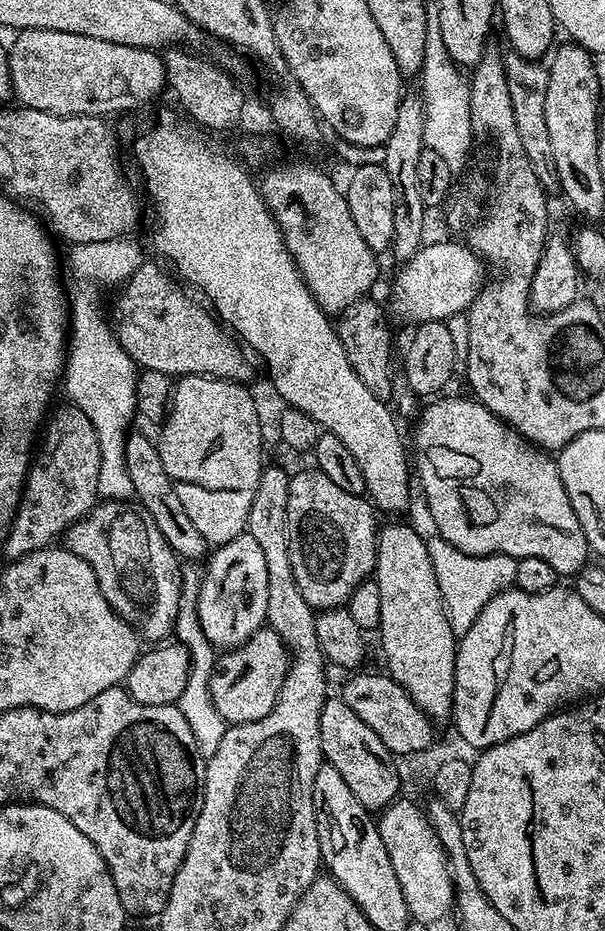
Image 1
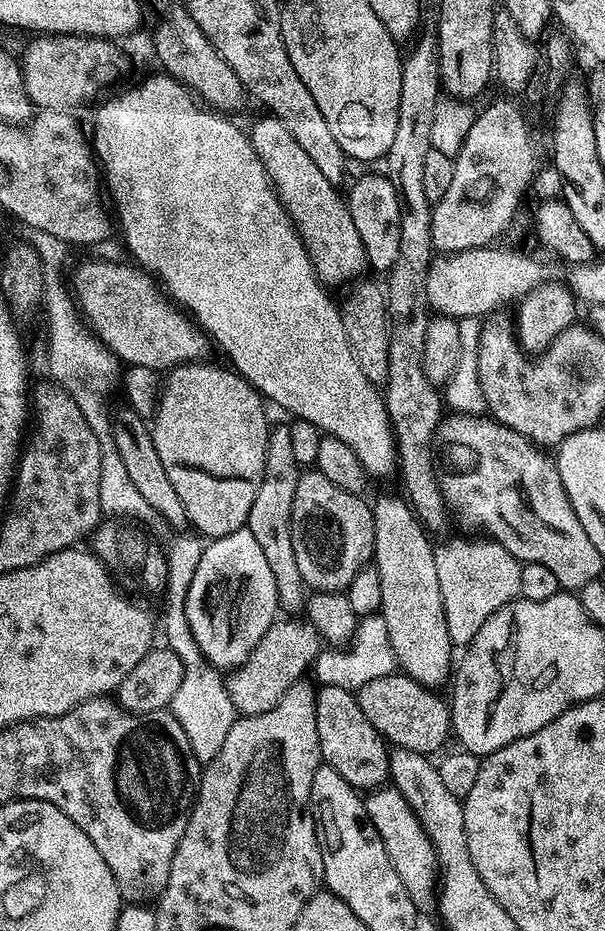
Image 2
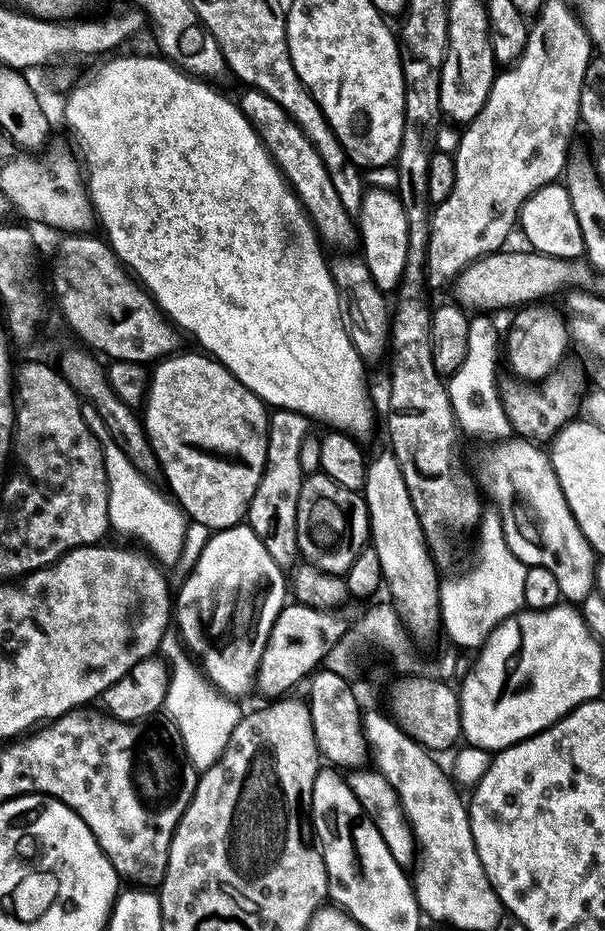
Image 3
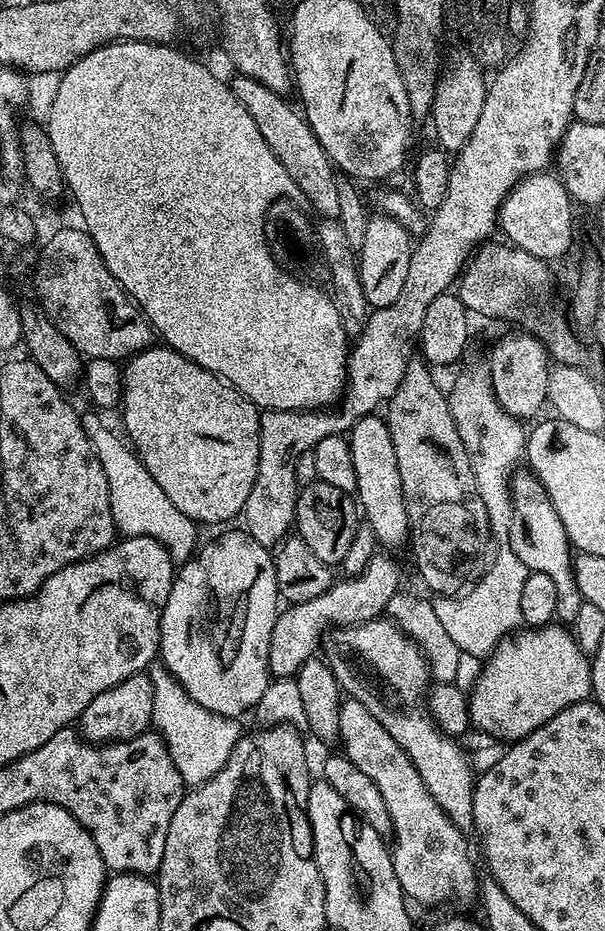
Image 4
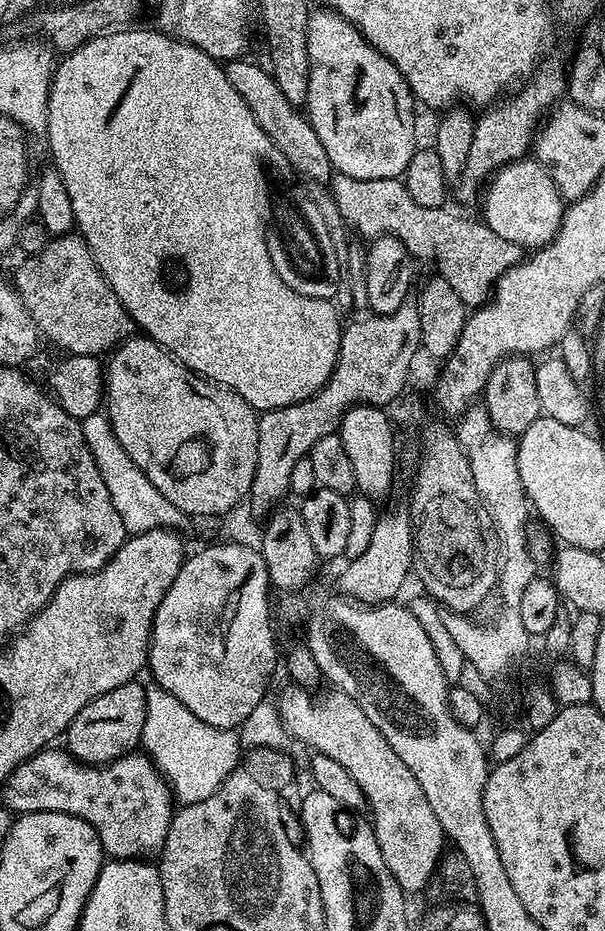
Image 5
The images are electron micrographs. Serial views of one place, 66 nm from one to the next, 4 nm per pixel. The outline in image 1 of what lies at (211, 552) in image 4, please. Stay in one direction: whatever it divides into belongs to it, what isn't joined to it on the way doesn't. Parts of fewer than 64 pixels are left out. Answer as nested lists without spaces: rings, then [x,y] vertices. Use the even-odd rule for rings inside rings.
[[[245,530],[238,538],[219,545],[207,557],[208,569],[202,572],[200,586],[196,590],[196,617],[200,623],[202,634],[216,650],[231,650],[246,644],[248,639],[259,628],[265,627],[266,614],[266,557],[262,554],[262,546],[258,546],[258,538],[254,538]]]

